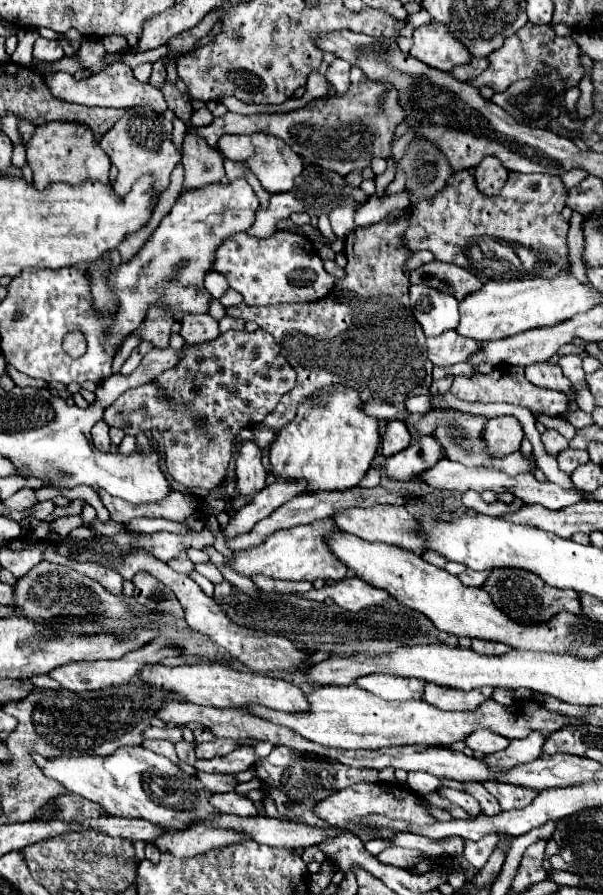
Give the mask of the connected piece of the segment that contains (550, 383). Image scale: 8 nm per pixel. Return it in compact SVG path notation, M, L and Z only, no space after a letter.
M548 361L532 363L530 367L524 367L526 379L538 387L550 387L566 393L570 399L574 399L574 391L568 383L568 379L562 375L562 369L558 365L550 365Z

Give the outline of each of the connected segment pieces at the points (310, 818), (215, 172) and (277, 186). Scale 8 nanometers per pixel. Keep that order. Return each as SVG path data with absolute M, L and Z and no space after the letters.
M304 753L304 769L290 769L290 777L286 777L286 771L288 769L282 769L282 767L266 769L262 763L256 765L254 777L262 781L260 791L264 791L262 805L266 815L278 817L278 819L290 819L294 823L298 821L298 823L306 823L310 827L322 827L322 829L330 829L332 825L324 823L324 819L320 819L314 813L316 803L356 783L378 783L378 773L380 773L378 769L370 769L370 767L348 767L336 759L322 757L316 753Z
M186 133L184 139L184 183L182 189L198 189L210 185L214 181L222 181L226 177L222 155L218 149L208 147L204 139Z
M256 133L252 135L252 143L256 147L256 153L246 163L258 177L260 185L268 193L290 191L294 187L294 179L304 169L302 159L290 147L286 147L282 139L272 135Z

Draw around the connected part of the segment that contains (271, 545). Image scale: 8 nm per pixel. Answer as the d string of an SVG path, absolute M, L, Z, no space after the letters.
M334 519L314 521L310 525L298 525L294 529L274 531L264 543L258 547L250 547L250 551L234 553L226 565L244 577L266 575L270 579L286 579L286 581L316 581L316 579L336 579L340 581L346 575L346 565L342 565L324 545L324 533L336 527Z

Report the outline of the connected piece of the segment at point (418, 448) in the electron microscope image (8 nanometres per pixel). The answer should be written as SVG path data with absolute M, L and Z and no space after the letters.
M426 435L420 443L412 441L410 447L386 459L386 475L394 481L410 481L420 473L434 467L440 459L440 445L432 435Z

